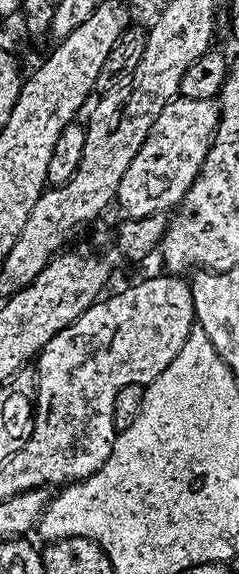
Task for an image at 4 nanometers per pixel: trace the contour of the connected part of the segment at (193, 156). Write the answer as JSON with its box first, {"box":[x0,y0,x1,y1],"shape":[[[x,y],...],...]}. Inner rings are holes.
{"box":[117,97,219,219],"shape":[[[176,97],[168,101],[157,121],[153,121],[141,149],[137,149],[137,157],[133,157],[129,169],[125,169],[125,177],[121,177],[117,203],[123,206],[122,214],[144,219],[170,212],[182,203],[185,193],[199,175],[218,124],[219,105],[215,99]]]}

